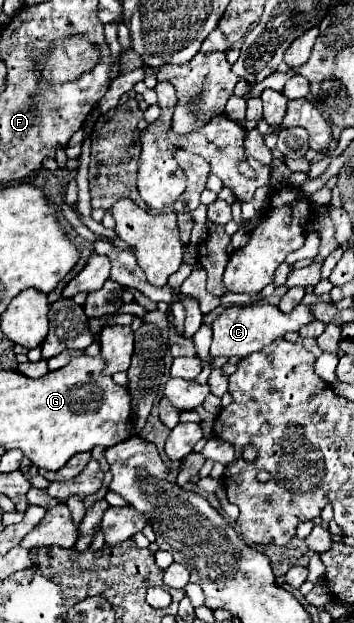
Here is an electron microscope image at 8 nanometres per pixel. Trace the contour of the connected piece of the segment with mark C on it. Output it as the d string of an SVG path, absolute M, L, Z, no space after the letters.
M232 305L222 311L222 315L212 323L212 347L210 355L224 355L224 357L246 357L254 351L262 351L274 339L284 337L290 331L298 331L300 327L312 323L316 317L308 305L296 305L294 311L282 313L276 305Z

